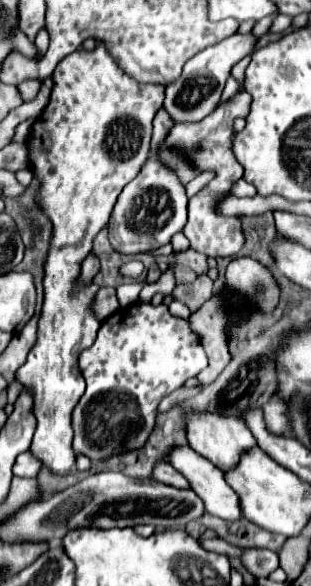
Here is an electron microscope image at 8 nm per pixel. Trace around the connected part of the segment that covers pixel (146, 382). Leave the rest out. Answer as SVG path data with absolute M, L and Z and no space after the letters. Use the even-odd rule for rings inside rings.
M133 304L117 310L101 324L95 344L83 350L79 358L79 368L81 368L81 374L85 376L87 390L73 410L75 454L83 454L93 464L97 464L111 456L141 450L155 428L159 402L167 394L183 386L189 378L195 378L201 370L207 368L207 364L209 364L207 354L203 352L199 342L195 342L195 334L191 334L187 320L173 316L165 304L159 304L159 306Z

